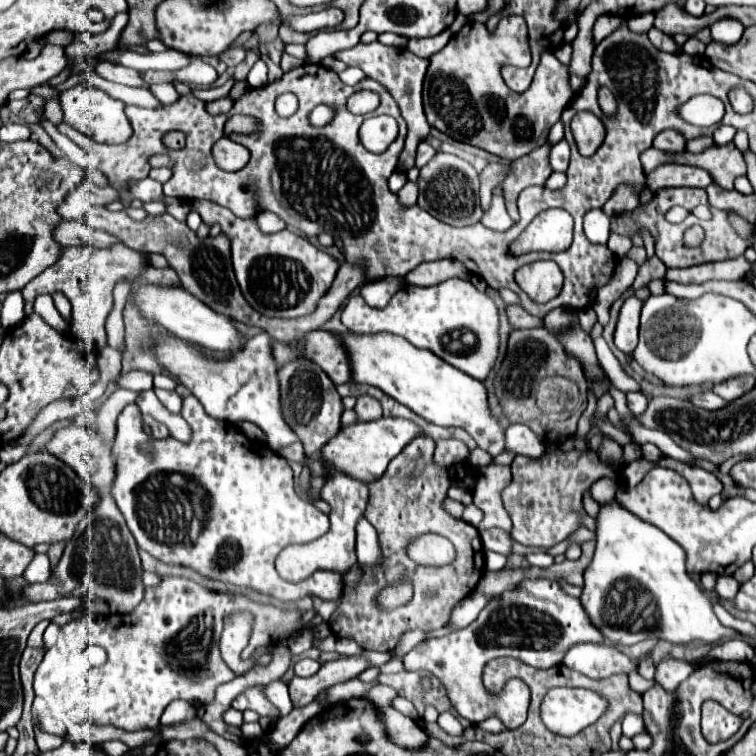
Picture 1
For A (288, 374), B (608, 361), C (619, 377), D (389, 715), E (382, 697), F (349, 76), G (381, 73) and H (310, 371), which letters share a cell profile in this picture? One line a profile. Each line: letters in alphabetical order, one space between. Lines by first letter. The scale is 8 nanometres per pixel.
A H
B C
D
E
F
G

